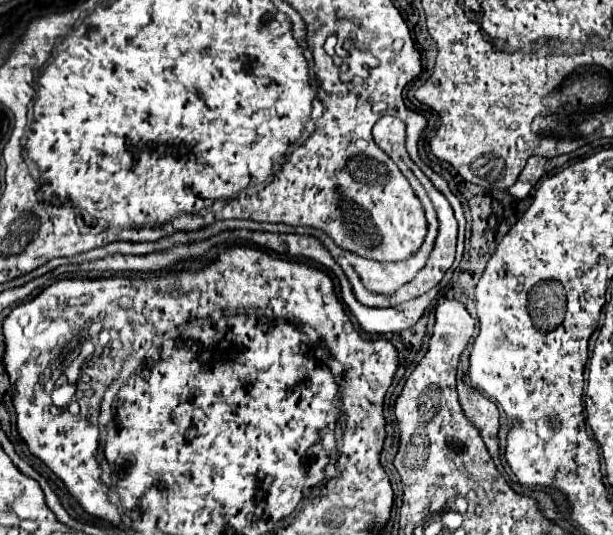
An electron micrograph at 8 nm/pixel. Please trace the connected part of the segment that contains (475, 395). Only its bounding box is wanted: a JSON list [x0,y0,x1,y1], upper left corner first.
[458,379,498,453]

